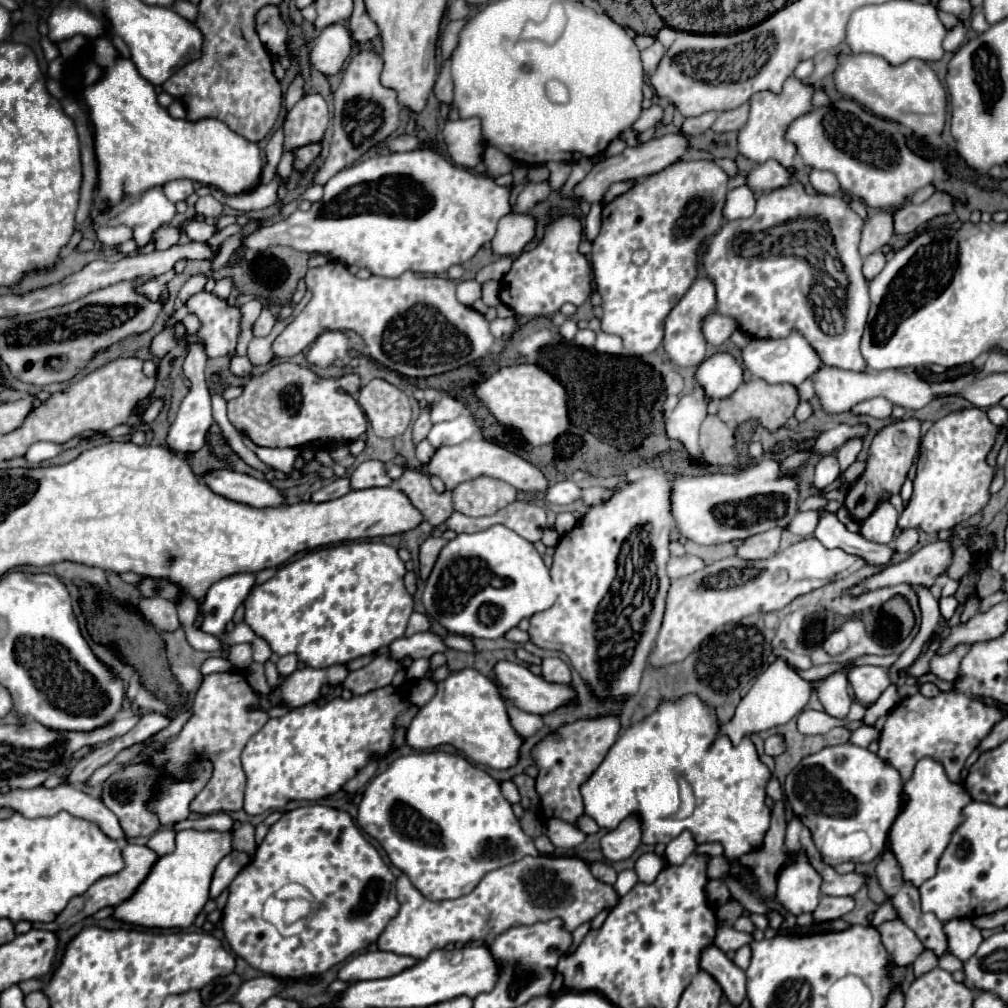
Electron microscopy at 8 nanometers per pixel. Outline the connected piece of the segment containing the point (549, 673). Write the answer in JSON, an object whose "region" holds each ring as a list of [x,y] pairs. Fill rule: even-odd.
{"region":[[[550,657],[550,659],[542,661],[542,675],[550,683],[564,683],[564,685],[568,685],[572,681],[570,667],[558,657]]]}

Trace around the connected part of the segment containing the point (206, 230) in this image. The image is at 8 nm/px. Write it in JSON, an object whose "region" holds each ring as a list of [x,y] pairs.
{"region":[[[192,221],[184,233],[192,239],[192,241],[208,241],[210,237],[216,235],[216,225],[208,225],[204,221]]]}

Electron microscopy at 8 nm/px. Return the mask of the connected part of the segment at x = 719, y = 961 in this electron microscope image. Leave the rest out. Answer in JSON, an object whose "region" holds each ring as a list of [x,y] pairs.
{"region":[[[708,947],[702,951],[702,969],[718,981],[724,995],[734,1007],[746,999],[746,975],[724,955],[724,951],[718,947]]]}

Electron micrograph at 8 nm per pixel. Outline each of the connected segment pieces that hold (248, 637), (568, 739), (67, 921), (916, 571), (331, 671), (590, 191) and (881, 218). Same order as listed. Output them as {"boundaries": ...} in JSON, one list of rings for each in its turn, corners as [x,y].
{"boundaries":[[[[236,573],[236,575],[230,575],[226,579],[220,579],[218,583],[214,583],[210,587],[210,591],[206,593],[206,601],[202,605],[202,611],[204,611],[204,623],[202,623],[202,631],[206,633],[212,633],[216,635],[224,647],[228,645],[234,645],[234,643],[250,643],[253,649],[253,661],[256,663],[266,663],[272,655],[272,650],[268,647],[266,640],[258,637],[245,623],[240,623],[231,632],[226,632],[226,623],[232,621],[232,615],[234,611],[242,605],[242,599],[246,599],[246,595],[250,593],[250,589],[254,587],[256,583],[256,577],[252,573]]],[[[598,717],[564,725],[556,733],[542,739],[542,743],[534,749],[534,759],[540,771],[536,777],[536,789],[538,795],[542,797],[544,819],[558,817],[576,823],[576,819],[584,813],[580,785],[598,769],[598,765],[614,745],[618,729],[620,729],[618,717]]],[[[126,843],[126,847],[124,847],[126,867],[124,867],[120,873],[114,873],[114,875],[108,875],[108,877],[98,879],[86,893],[74,897],[74,899],[66,905],[66,909],[64,909],[62,913],[58,913],[58,917],[56,917],[54,921],[50,921],[50,923],[34,923],[32,927],[34,927],[34,929],[46,929],[46,931],[62,931],[62,929],[68,929],[68,927],[72,927],[74,923],[78,923],[78,921],[94,915],[94,913],[96,913],[98,909],[102,909],[102,907],[114,907],[114,905],[122,903],[124,899],[128,899],[128,897],[134,893],[134,889],[138,887],[138,883],[148,875],[150,867],[154,865],[154,859],[158,859],[158,855],[156,855],[152,849],[148,849],[146,845]]],[[[946,541],[928,543],[928,545],[920,547],[918,551],[914,551],[910,557],[906,557],[904,561],[886,565],[878,573],[862,579],[854,587],[850,587],[844,595],[858,597],[868,591],[898,585],[898,583],[910,583],[910,585],[918,583],[918,585],[930,587],[934,583],[934,579],[944,569],[948,569],[950,561],[952,561],[952,549]]],[[[334,665],[324,669],[304,667],[294,671],[290,677],[280,679],[280,687],[270,695],[272,703],[280,705],[282,701],[288,707],[302,707],[320,697],[320,685],[342,685],[348,677],[346,665]]],[[[680,131],[680,133],[668,133],[668,135],[662,135],[662,137],[650,139],[648,143],[642,143],[642,145],[636,145],[636,147],[628,147],[622,155],[608,157],[608,159],[596,163],[594,169],[586,175],[586,179],[580,181],[580,183],[574,187],[574,193],[576,193],[576,197],[586,199],[588,203],[600,203],[602,195],[606,193],[606,189],[608,189],[612,183],[616,183],[616,181],[628,181],[628,179],[642,179],[642,177],[660,173],[660,171],[664,171],[666,167],[670,167],[674,161],[682,159],[682,157],[686,155],[688,147],[690,147],[688,137],[686,137],[682,131]]],[[[890,211],[874,213],[864,223],[862,239],[860,239],[860,255],[868,257],[880,251],[884,245],[888,245],[890,237],[892,237],[892,213]]]]}

